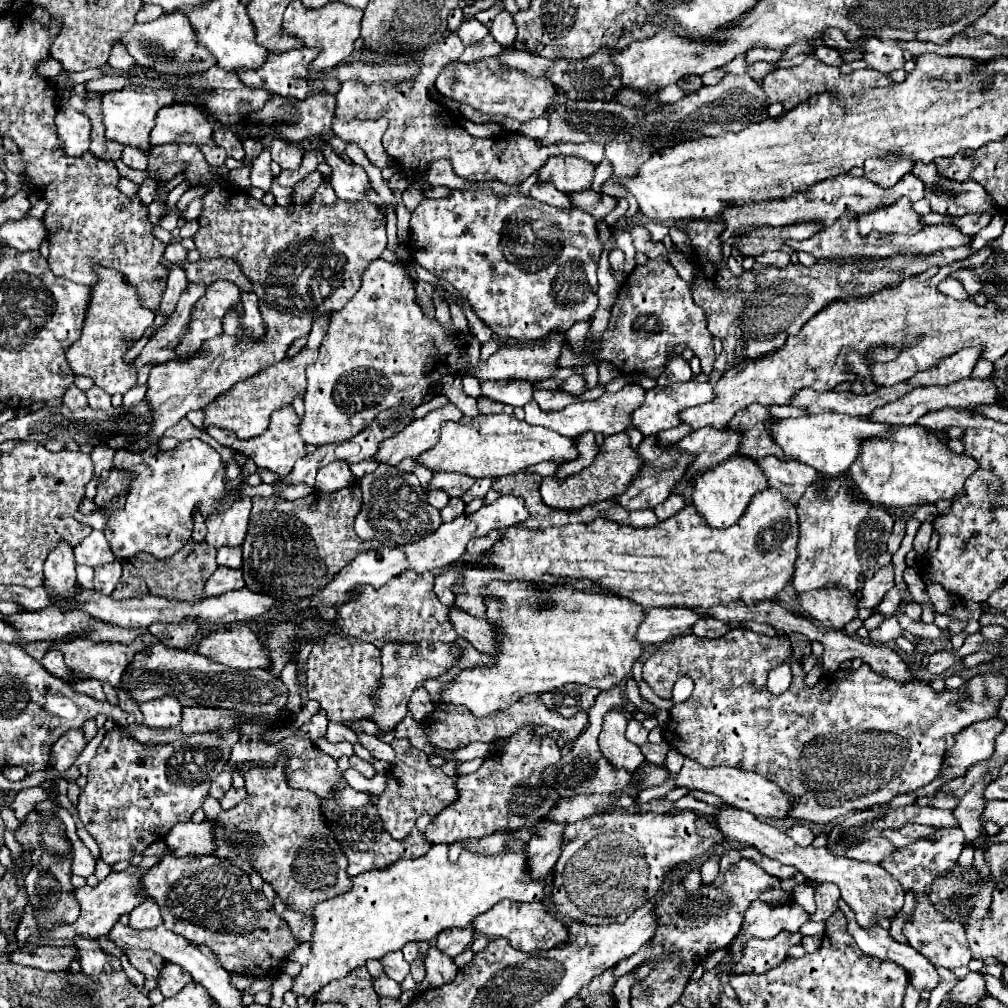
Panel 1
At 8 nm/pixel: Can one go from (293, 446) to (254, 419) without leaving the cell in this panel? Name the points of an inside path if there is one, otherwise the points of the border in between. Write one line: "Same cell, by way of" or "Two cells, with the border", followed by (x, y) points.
Two cells, with the border (216, 427), (235, 432), (240, 440), (249, 440), (259, 436), (269, 428), (271, 415), (275, 411), (282, 410), (284, 406), (291, 405)

